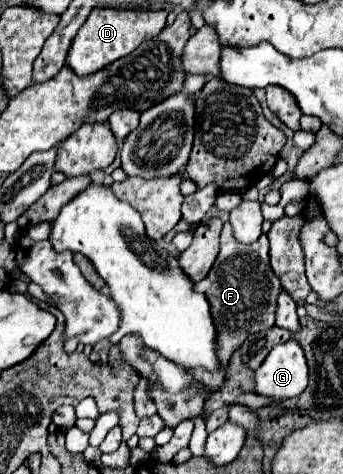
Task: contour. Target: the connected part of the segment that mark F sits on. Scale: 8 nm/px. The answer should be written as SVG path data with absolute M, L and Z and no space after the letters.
M224 224L220 236L220 254L210 268L208 276L194 284L196 292L202 292L210 300L214 324L218 328L218 362L222 364L220 372L206 372L186 368L194 380L202 384L202 388L210 388L210 392L218 392L226 382L226 368L230 364L236 348L254 332L262 332L272 328L276 304L272 302L272 268L268 258L268 238L262 234L254 244L240 244L232 236L230 224Z

